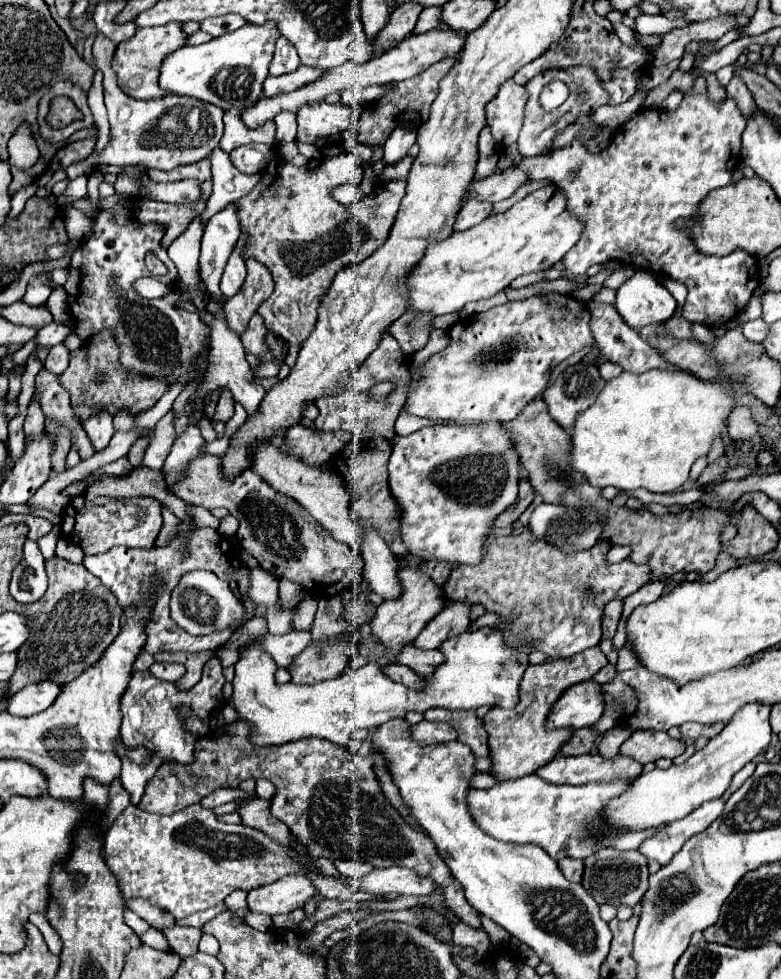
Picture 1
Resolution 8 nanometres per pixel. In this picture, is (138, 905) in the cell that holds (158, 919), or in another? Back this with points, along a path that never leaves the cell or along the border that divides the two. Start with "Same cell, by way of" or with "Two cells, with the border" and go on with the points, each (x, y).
Same cell, by way of (149, 911)

